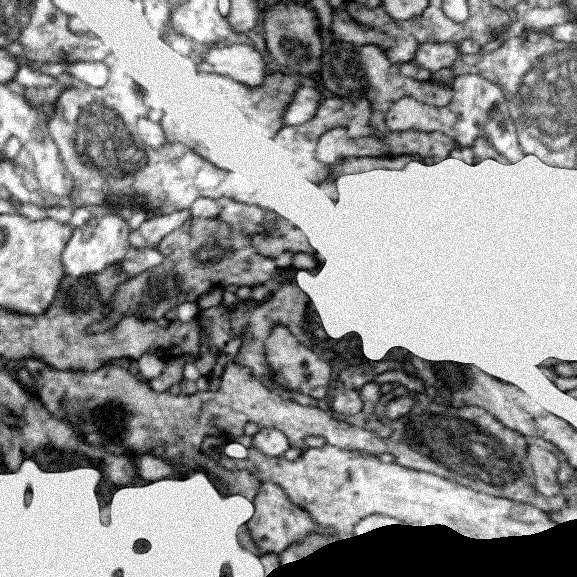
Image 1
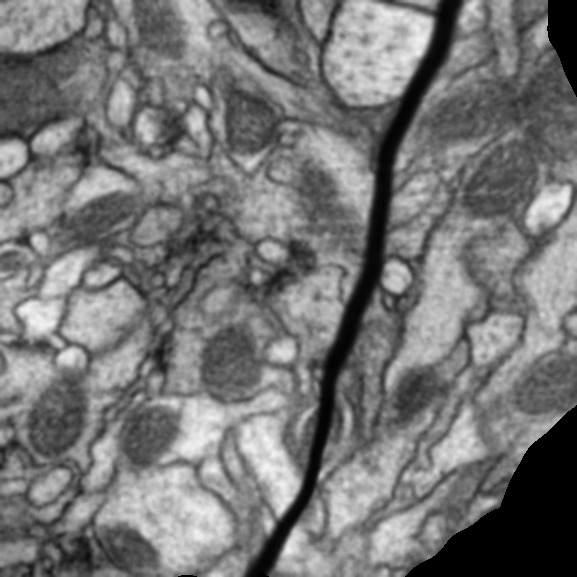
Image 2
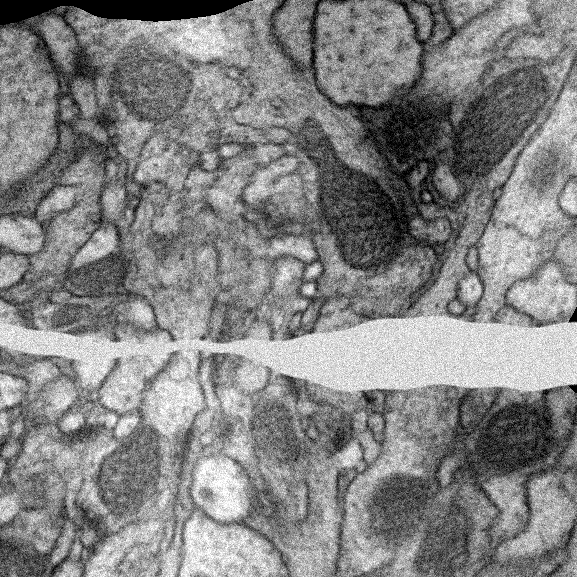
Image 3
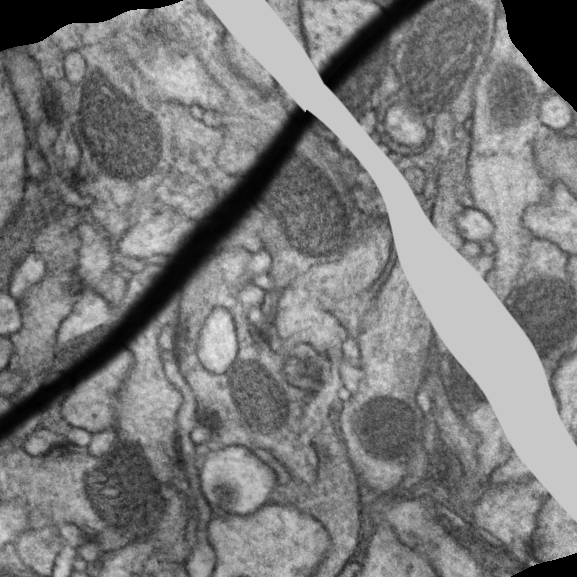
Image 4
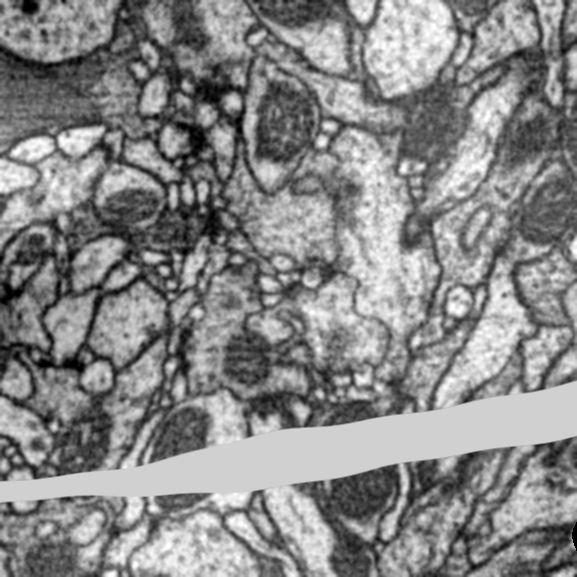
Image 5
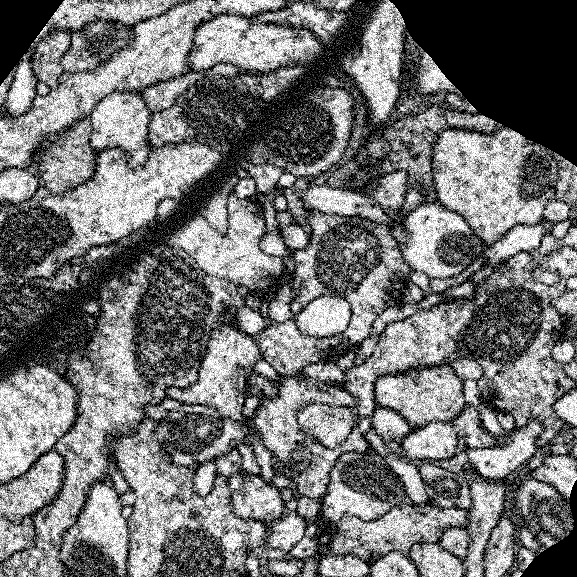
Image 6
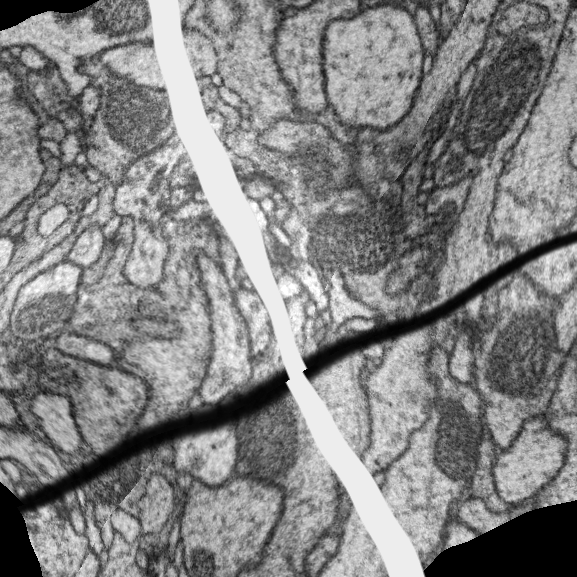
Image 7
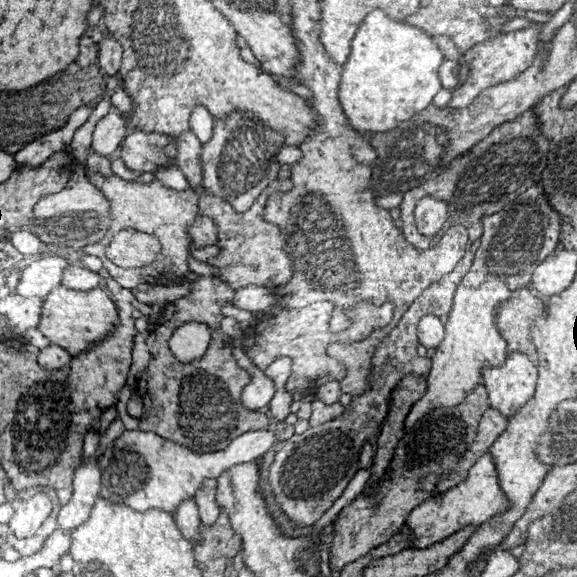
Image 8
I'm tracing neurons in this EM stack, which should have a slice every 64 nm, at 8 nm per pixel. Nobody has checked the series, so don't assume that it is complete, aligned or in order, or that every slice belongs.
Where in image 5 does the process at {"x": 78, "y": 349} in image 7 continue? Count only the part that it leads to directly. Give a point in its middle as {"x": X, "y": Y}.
{"x": 127, "y": 274}

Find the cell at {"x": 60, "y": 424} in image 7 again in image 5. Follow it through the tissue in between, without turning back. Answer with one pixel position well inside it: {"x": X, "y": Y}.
{"x": 89, "y": 268}

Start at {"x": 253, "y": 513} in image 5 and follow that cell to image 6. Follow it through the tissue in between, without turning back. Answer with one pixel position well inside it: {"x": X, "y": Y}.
{"x": 388, "y": 193}

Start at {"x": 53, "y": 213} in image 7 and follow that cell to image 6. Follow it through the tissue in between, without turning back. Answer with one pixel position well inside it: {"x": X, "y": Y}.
{"x": 342, "y": 566}

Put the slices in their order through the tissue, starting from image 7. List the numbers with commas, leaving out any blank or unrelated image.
7, 1, 3, 4, 6, 8, 2, 5

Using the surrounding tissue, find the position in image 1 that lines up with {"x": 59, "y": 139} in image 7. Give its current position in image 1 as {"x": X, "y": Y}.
{"x": 540, "y": 3}

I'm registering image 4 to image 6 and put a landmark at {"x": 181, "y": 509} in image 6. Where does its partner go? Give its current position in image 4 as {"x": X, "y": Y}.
{"x": 180, "y": 160}

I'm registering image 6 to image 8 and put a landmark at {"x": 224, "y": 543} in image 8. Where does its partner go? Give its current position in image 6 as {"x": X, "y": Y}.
{"x": 405, "y": 141}

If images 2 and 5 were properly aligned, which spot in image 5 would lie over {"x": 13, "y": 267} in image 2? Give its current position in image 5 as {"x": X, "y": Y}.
{"x": 41, "y": 258}

